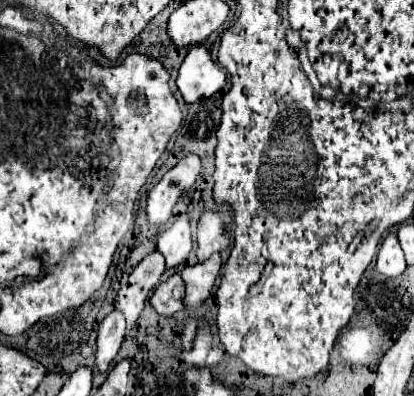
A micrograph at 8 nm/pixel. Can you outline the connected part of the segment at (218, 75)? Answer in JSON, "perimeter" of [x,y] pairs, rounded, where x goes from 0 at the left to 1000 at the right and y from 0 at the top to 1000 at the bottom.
{"perimeter":[[[476,114],[457,124],[428,194],[428,220],[452,265],[510,250],[519,235],[539,230],[543,210],[548,194],[529,164],[514,159],[500,119]]]}

